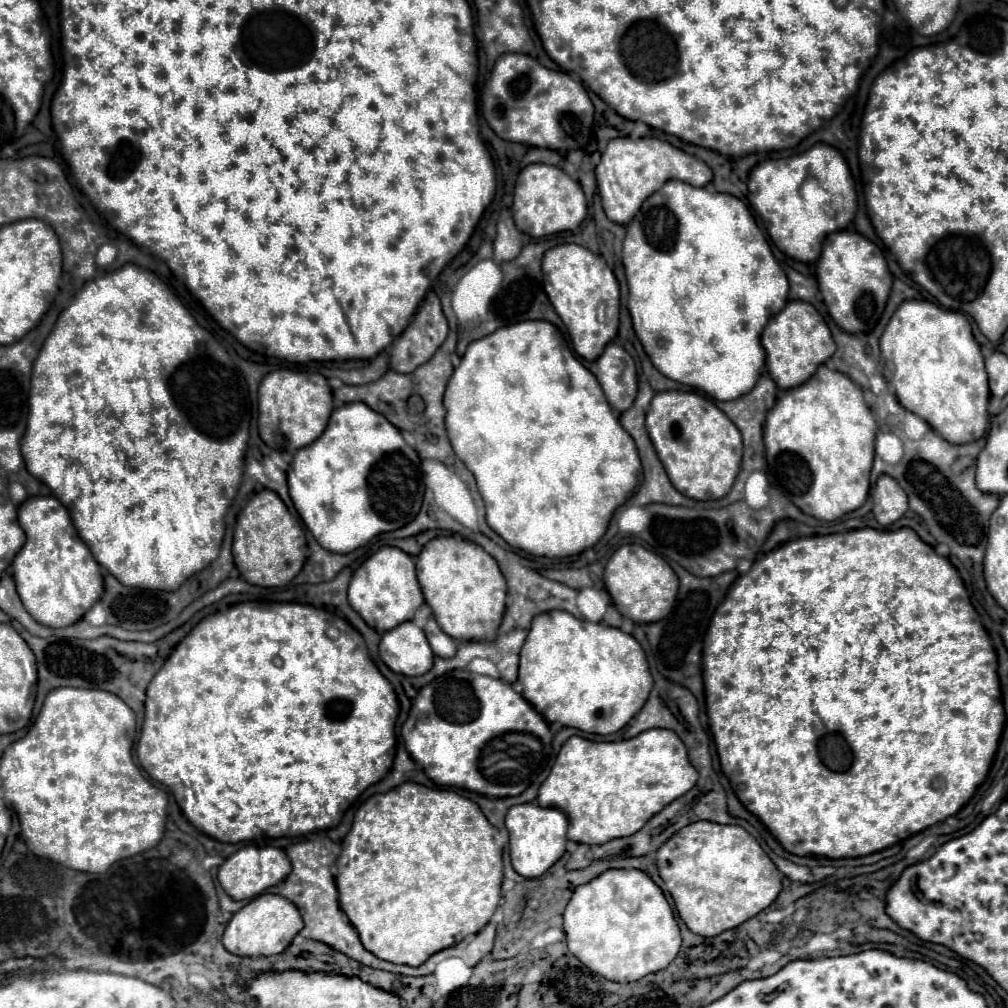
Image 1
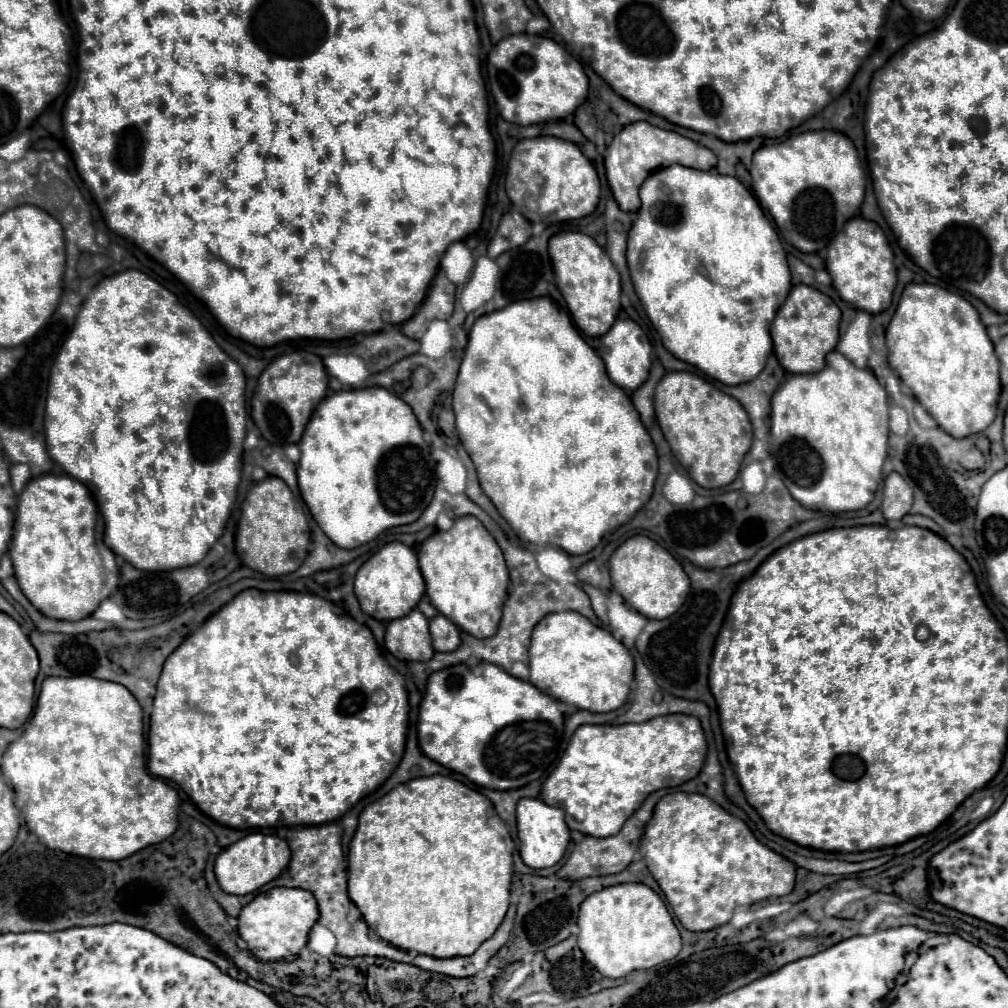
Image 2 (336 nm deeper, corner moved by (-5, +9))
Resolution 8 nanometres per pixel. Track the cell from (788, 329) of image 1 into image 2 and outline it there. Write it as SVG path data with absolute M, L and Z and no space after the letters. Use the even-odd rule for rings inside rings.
M798 284L788 294L786 302L778 310L770 334L774 340L774 354L784 370L794 374L810 374L820 372L824 368L824 358L838 344L838 328L840 328L840 308L834 300L820 290Z

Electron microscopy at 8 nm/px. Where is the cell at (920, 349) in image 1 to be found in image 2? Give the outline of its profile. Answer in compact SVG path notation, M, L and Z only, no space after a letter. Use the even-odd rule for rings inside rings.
M908 284L900 296L898 308L886 330L888 362L910 386L914 398L928 410L928 414L954 438L964 438L986 430L996 416L996 402L1000 396L998 358L994 344L980 322L976 308L960 294L948 292L936 284Z

